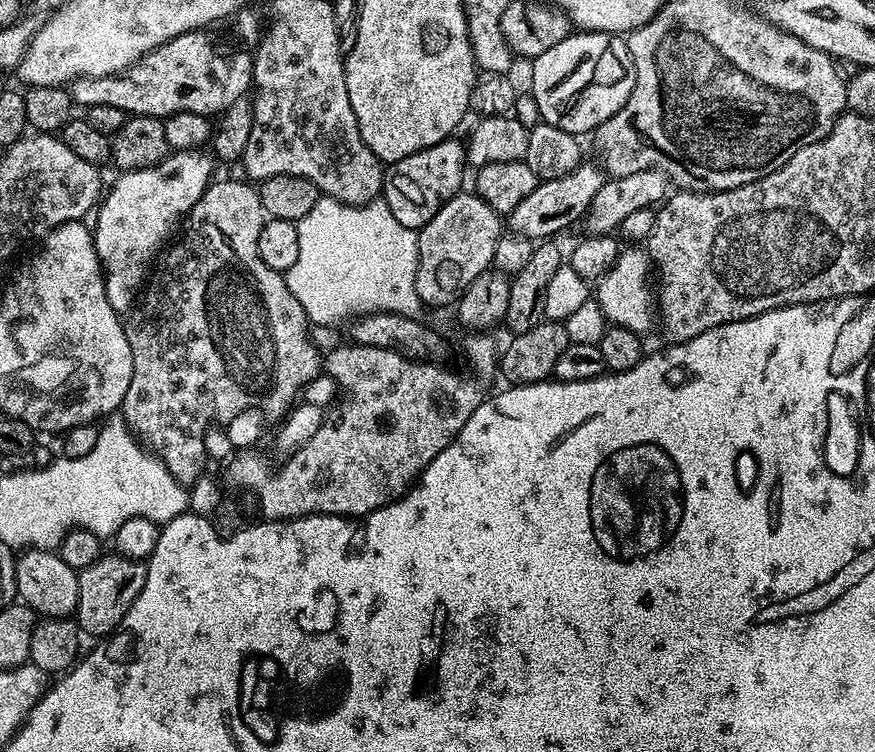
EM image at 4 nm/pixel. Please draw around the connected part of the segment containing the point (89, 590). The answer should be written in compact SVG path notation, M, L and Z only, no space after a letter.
M101 554L90 566L78 572L78 602L74 619L81 631L92 636L108 636L119 629L124 615L146 582L147 567L143 563L117 554Z

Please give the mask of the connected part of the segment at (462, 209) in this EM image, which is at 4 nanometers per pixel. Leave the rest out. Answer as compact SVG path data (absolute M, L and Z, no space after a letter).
M461 190L440 207L438 214L426 222L424 228L419 229L416 241L418 242L418 266L416 267L416 293L421 305L448 304L459 300L460 295L483 272L492 268L494 246L502 235L502 217L472 190Z

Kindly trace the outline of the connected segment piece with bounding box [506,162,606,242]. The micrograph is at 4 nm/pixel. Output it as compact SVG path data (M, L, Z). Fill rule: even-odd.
M588 162L581 163L580 167L574 169L570 174L566 174L562 178L554 178L553 180L540 180L535 190L530 194L526 194L526 198L522 198L522 202L518 202L518 206L514 206L514 210L506 218L513 233L518 236L525 236L526 239L533 242L544 242L555 232L560 232L563 228L574 223L576 219L583 217L588 211L588 206L594 194L598 194L598 190L602 190L605 173L602 171L599 163Z

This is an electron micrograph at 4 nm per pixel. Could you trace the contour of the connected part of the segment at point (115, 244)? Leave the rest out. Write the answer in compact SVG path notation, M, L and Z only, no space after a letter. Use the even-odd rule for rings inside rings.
M176 150L149 168L134 170L133 172L120 172L117 175L117 180L112 184L112 189L109 192L107 189L106 195L99 201L98 211L95 213L95 216L97 215L96 224L94 223L96 253L104 273L106 298L112 309L118 314L127 313L137 303L138 293L141 291L154 261L161 255L165 245L169 243L168 235L172 231L175 233L181 227L188 211L196 205L198 198L202 198L202 194L209 184L213 183L213 157L208 152L206 154L200 151Z

